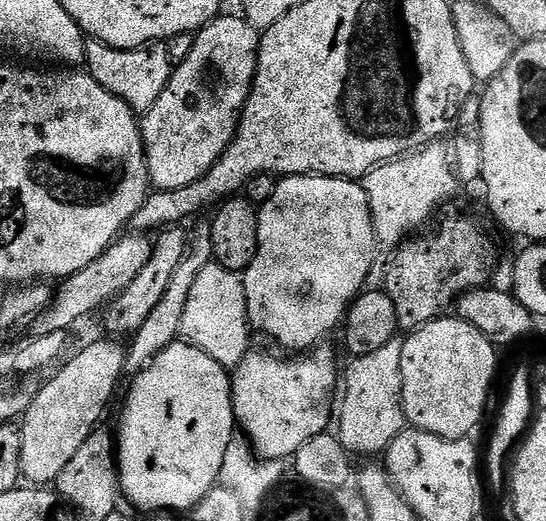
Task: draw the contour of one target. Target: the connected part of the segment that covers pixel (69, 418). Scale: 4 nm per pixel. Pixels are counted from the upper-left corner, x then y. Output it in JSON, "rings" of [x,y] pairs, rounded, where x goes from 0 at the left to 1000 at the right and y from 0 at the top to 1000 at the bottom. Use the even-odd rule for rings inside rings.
{"rings":[[[189,651],[158,662],[141,683],[126,681],[86,724],[90,729],[75,741],[73,754],[53,766],[37,821],[37,910],[46,923],[66,933],[93,931],[106,910],[121,902],[128,879],[143,871],[150,848],[158,848],[158,841],[165,841],[170,825],[189,808],[183,804],[220,737],[220,720],[231,714],[229,662]]]}

